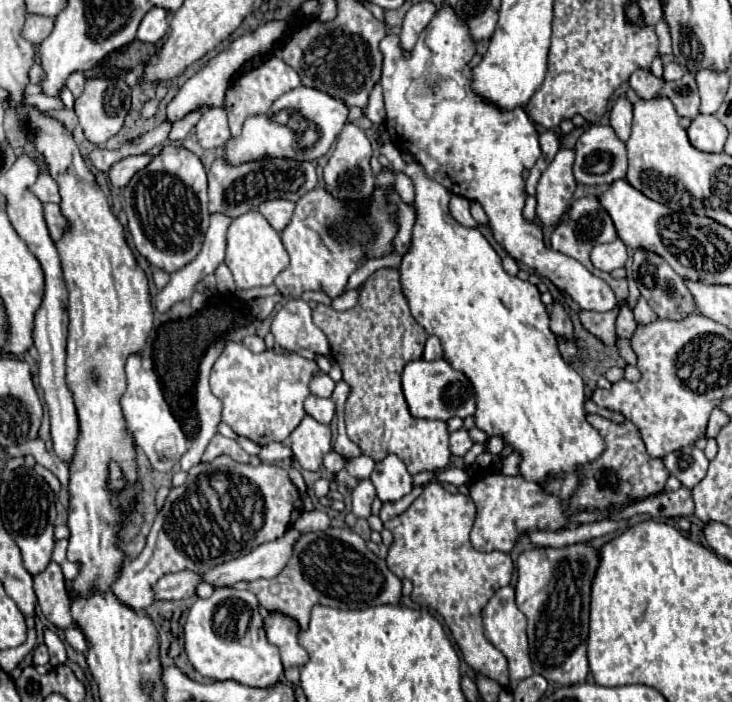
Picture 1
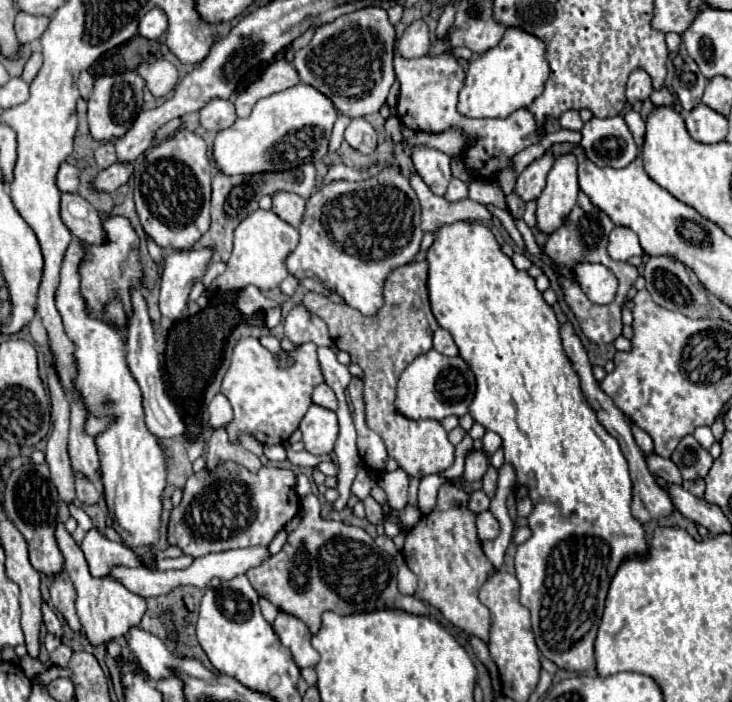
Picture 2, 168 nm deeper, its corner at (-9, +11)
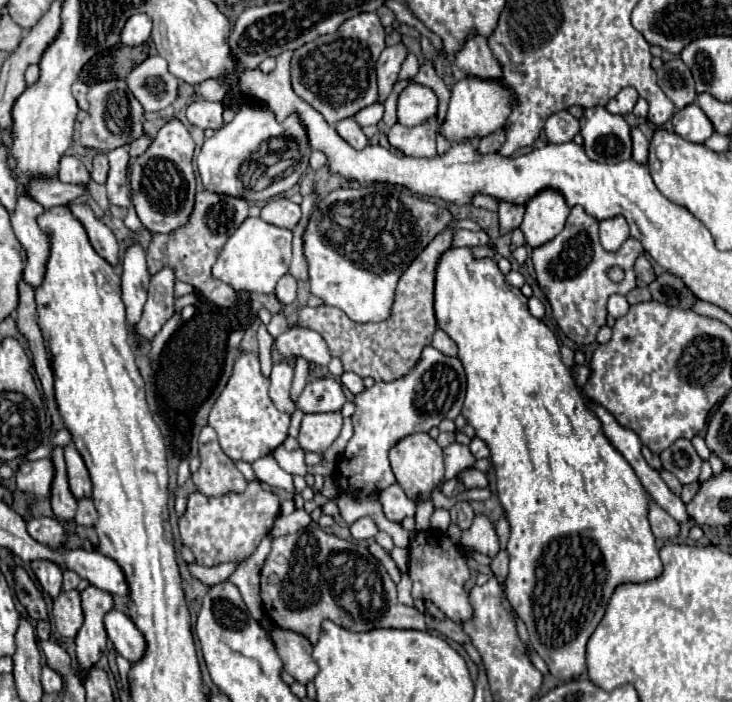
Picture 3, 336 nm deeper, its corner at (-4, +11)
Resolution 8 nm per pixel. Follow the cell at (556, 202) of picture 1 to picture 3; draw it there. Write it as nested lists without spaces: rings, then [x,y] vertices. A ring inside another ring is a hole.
[[[544,188],[534,198],[530,198],[520,224],[526,244],[536,248],[552,240],[558,232],[562,232],[568,212],[570,206],[566,204],[566,198],[554,188]]]

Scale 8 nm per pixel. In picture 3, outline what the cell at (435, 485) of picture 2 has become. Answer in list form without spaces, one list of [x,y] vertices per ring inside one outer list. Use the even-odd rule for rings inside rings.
[[[450,444],[443,449],[444,452],[444,463],[445,463],[445,473],[444,482],[448,482],[450,478],[454,478],[458,472],[462,472],[464,468],[468,466],[474,466],[476,464],[476,458],[474,454],[470,452],[468,446],[464,444]]]

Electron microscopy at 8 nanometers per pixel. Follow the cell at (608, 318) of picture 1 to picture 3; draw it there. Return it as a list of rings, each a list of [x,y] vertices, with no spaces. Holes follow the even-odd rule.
[[[574,206],[570,210],[564,230],[550,242],[534,248],[532,252],[536,280],[548,296],[554,320],[558,322],[562,332],[578,346],[592,344],[596,340],[598,330],[606,324],[606,300],[616,292],[626,296],[636,286],[636,275],[632,266],[644,252],[641,243],[632,237],[629,237],[618,251],[607,252],[600,246],[598,224],[600,222],[586,214],[582,206]],[[610,266],[620,266],[626,272],[626,282],[612,282],[606,276],[606,270]]]

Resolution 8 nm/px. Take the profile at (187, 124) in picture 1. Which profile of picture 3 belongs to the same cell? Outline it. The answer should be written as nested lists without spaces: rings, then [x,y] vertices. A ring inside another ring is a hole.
[[[142,134],[138,140],[134,140],[134,142],[130,144],[130,156],[132,156],[132,158],[136,158],[136,156],[144,154],[144,152],[148,150],[150,142],[152,142],[152,138],[150,138],[148,134]]]

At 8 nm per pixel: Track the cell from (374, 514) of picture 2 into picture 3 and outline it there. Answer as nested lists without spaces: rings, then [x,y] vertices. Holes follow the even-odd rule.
[[[364,516],[360,520],[356,520],[352,526],[350,526],[350,532],[354,538],[358,540],[366,540],[366,538],[374,538],[376,532],[378,532],[378,526],[374,524],[374,520],[370,516]]]

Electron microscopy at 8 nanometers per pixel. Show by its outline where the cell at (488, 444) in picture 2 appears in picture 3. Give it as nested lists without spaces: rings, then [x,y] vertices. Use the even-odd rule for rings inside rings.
[[[478,436],[472,438],[472,442],[470,442],[470,450],[472,450],[472,454],[474,454],[476,458],[488,458],[488,456],[490,456],[490,448],[488,448],[486,442],[480,440]]]

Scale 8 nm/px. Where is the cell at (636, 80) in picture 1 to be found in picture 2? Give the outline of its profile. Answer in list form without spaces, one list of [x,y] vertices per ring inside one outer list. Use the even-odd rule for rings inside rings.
[[[635,70],[627,82],[627,102],[629,104],[643,102],[645,98],[651,96],[651,92],[653,92],[653,86],[651,86],[651,78],[647,76],[647,72]]]

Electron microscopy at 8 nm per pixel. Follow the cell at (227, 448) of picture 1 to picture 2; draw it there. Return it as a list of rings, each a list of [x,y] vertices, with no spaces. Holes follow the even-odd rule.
[[[217,428],[213,436],[209,438],[209,450],[207,450],[207,468],[215,470],[221,462],[237,462],[243,464],[249,472],[257,472],[261,468],[261,462],[255,454],[251,454],[247,448],[239,444],[231,444],[227,438],[227,432],[223,428]]]

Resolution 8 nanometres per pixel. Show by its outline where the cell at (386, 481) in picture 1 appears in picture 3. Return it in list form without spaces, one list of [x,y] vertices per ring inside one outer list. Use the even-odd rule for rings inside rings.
[[[392,484],[380,492],[380,504],[384,508],[384,514],[394,520],[402,522],[406,516],[414,516],[416,504],[404,494],[400,484]]]

